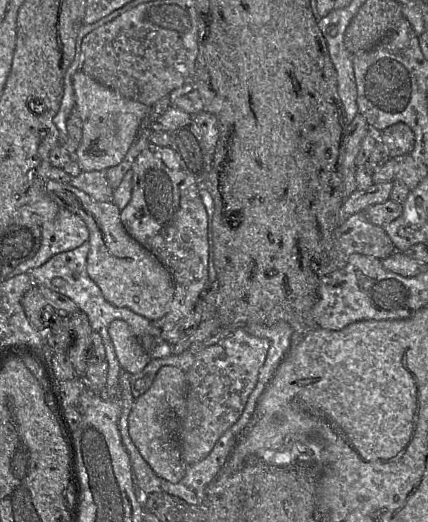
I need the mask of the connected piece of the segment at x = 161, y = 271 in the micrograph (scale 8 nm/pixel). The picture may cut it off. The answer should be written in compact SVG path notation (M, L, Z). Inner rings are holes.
M47 180L45 194L59 207L80 216L88 231L90 249L87 273L100 288L104 299L117 308L128 308L155 321L165 316L174 295L174 284L167 268L147 249L136 242L121 223L121 210L112 202L97 202L85 192L68 184Z

